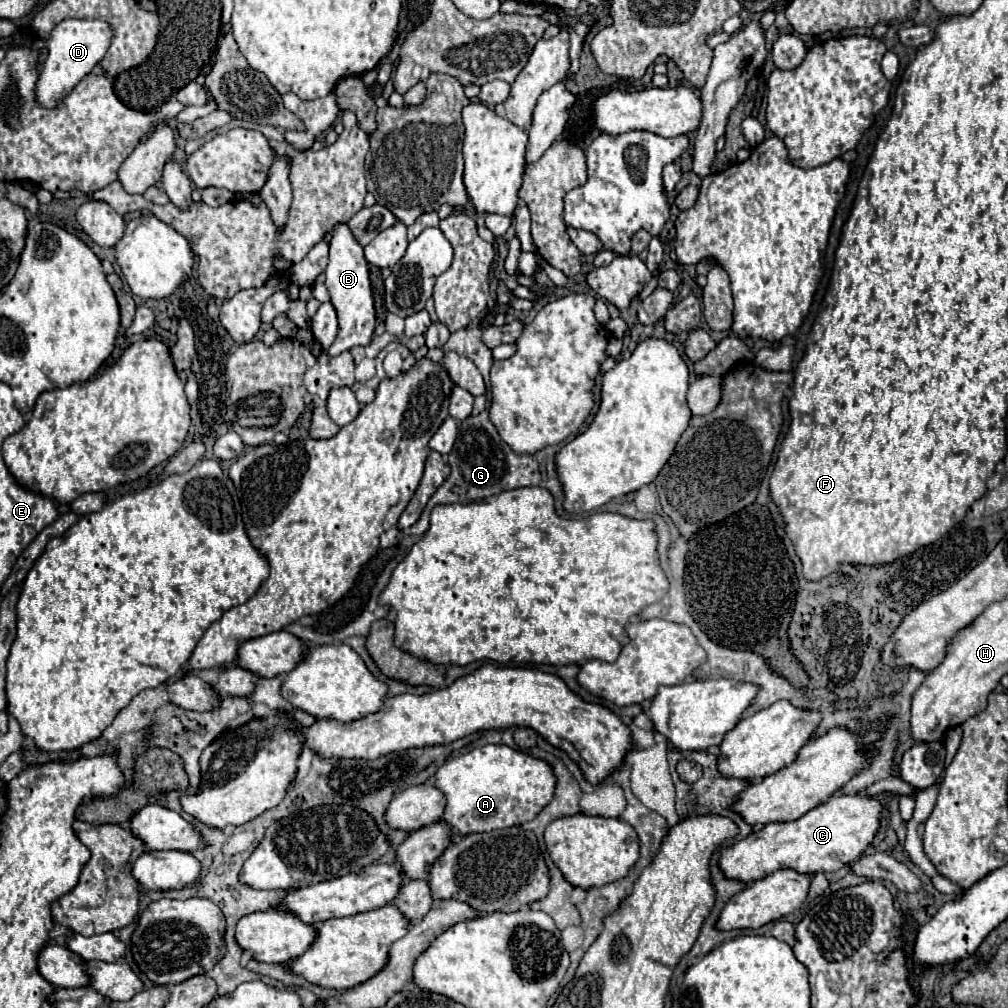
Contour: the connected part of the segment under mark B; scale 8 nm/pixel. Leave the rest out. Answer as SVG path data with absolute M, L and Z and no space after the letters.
M337 224L333 230L331 242L329 242L329 264L327 264L325 276L327 276L325 286L329 290L331 304L335 306L335 312L339 318L339 334L329 348L329 356L339 356L341 352L351 350L353 346L367 346L373 338L377 324L373 292L371 292L369 268L363 256L363 248L353 240L353 234L349 232L347 224Z

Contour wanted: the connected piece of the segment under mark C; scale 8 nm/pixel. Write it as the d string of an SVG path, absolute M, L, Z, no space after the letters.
M833 794L829 802L823 802L793 822L773 822L755 828L747 838L727 846L719 852L719 868L729 880L751 884L775 870L791 868L799 874L837 872L861 856L861 852L873 842L879 830L881 804L875 798Z

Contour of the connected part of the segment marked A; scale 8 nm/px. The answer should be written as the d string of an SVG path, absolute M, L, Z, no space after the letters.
M487 744L471 752L465 752L457 758L451 758L443 766L439 766L435 772L435 788L441 790L447 800L441 820L451 828L451 838L459 838L459 836L469 836L477 832L491 832L495 828L521 826L533 820L551 802L555 776L549 764L543 760L531 758L505 744Z

